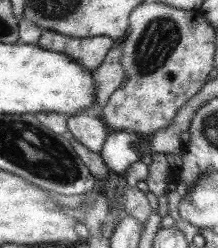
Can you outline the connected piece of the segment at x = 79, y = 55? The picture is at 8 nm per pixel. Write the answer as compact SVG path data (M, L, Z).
M46 30L40 34L37 46L51 52L63 53L78 64L84 65L88 72L92 72L103 62L115 43L112 38L106 36L80 39Z

